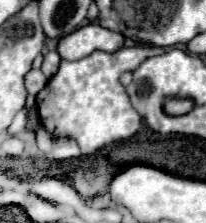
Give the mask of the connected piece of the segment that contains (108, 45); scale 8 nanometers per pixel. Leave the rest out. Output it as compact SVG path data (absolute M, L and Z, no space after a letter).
M89 22L71 32L71 36L63 36L63 40L59 40L57 44L57 52L65 60L79 60L95 50L115 52L123 46L123 42L123 34L111 32L109 28L103 28L99 22Z

